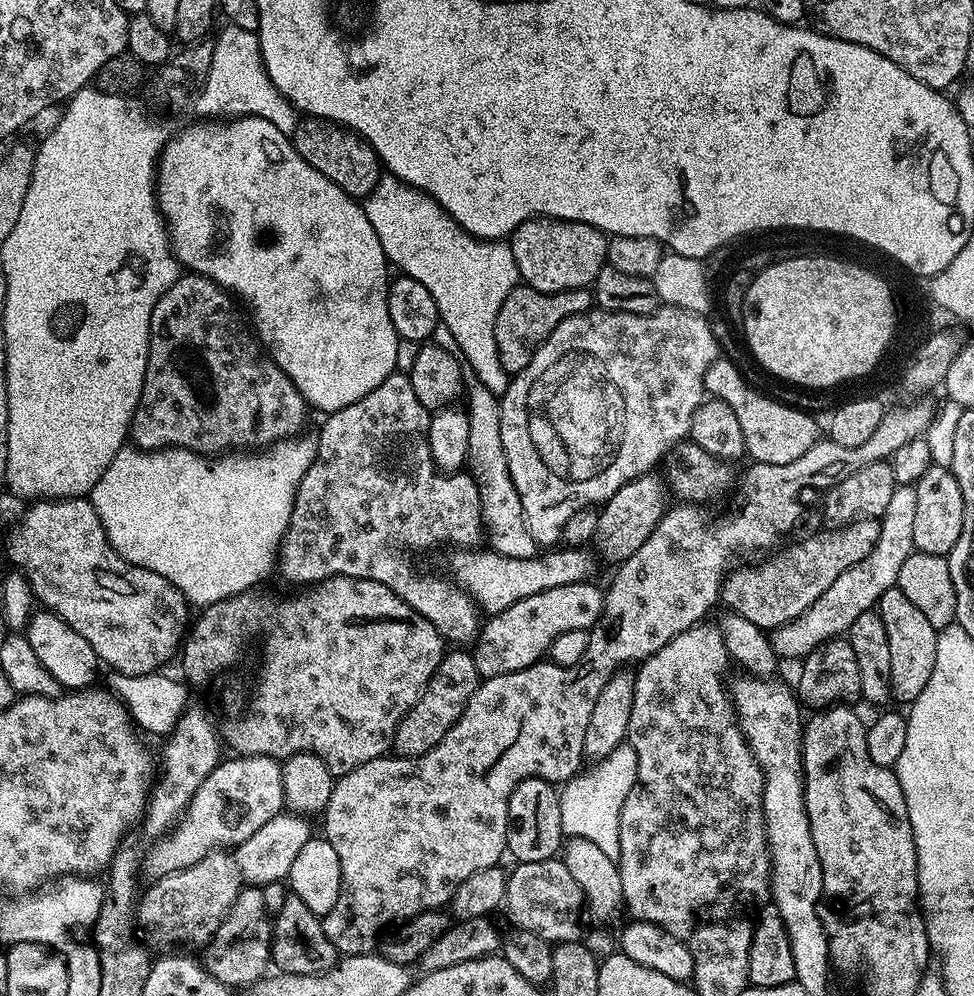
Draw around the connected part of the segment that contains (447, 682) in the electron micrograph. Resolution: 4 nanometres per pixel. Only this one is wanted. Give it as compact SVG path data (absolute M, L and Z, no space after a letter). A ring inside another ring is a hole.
M452 651L442 658L432 680L426 686L421 697L418 698L417 704L409 709L405 718L401 720L394 743L395 755L421 756L434 750L434 746L438 746L438 742L442 742L442 738L446 738L450 728L462 718L462 714L482 677L471 651Z

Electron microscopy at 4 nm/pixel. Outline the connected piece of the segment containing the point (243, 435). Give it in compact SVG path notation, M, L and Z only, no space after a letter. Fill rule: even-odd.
M182 274L176 279L174 286L170 286L170 290L166 290L166 294L158 298L158 306L154 306L154 314L150 314L150 346L146 362L146 378L142 382L140 401L132 415L132 425L136 427L136 440L140 440L140 444L148 444L148 448L152 448L152 444L192 444L192 448L224 448L224 444L247 444L253 450L257 450L276 441L295 437L295 432L303 430L304 419L307 418L308 412L310 413L309 405L300 390L294 386L292 379L284 372L283 367L277 361L275 364L272 361L275 359L265 352L249 317L242 308L240 313L239 307L241 308L241 305L228 289L215 284L210 278L195 274Z

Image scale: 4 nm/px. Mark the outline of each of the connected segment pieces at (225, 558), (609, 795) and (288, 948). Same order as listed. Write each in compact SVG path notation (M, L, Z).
M298 448L284 452L282 458L272 459L263 468L226 466L216 472L205 465L181 464L161 456L116 457L93 486L90 499L100 515L108 543L123 560L166 578L189 605L217 604L241 595L248 580L269 573L273 548L288 525L292 499L310 463L303 454Z
M623 742L602 760L596 772L588 777L577 774L567 781L560 797L562 830L565 837L589 839L614 861L620 859L618 846L618 822L622 814L622 802L626 802L628 790L634 786L638 774L638 758L634 750Z
M286 895L280 909L274 912L272 925L272 964L288 978L312 978L317 974L327 974L336 967L337 941L326 938L326 930L321 917L316 916L301 898Z

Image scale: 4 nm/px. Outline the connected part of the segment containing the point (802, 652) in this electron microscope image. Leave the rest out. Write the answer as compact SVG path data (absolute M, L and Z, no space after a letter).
M897 486L894 494L890 494L890 502L886 505L884 515L879 517L880 533L866 558L850 570L838 574L838 578L808 607L798 618L790 623L775 629L771 633L772 649L777 657L797 656L803 658L809 656L823 640L830 640L834 636L844 636L848 629L862 613L873 611L880 595L886 590L896 587L898 570L902 570L902 562L910 558L914 550L914 513L918 503L918 494L915 487Z

